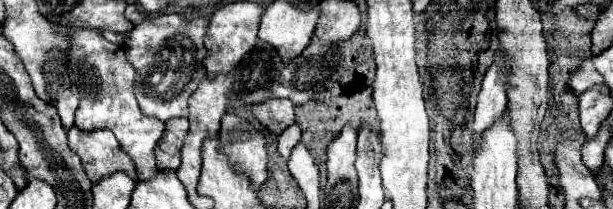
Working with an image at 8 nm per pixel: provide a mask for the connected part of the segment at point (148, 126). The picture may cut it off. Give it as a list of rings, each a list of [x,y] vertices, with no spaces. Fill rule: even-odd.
[[[74,30],[70,52],[70,78],[74,84],[74,94],[78,94],[80,100],[74,126],[82,132],[94,132],[100,128],[112,130],[120,146],[134,158],[140,180],[154,178],[154,148],[164,134],[164,124],[158,122],[158,118],[142,116],[142,112],[138,110],[138,102],[134,98],[136,70],[130,66],[124,48],[104,40],[102,34],[96,30]]]

